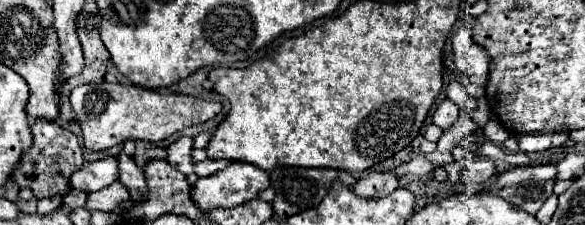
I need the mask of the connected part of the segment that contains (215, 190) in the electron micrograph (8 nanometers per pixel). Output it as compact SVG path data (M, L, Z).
M233 161L227 169L201 177L193 185L193 201L201 209L235 207L269 187L269 173L257 165Z

